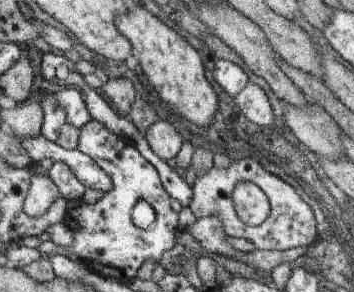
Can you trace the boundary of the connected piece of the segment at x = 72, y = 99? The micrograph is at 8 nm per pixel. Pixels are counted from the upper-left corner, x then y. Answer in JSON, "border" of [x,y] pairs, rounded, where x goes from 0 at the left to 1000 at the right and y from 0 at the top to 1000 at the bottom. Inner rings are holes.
{"border":[[[192,298],[189,305],[164,308],[144,301],[141,322],[127,332],[150,329],[178,373],[186,373],[189,414],[212,435],[234,435],[260,401],[246,373],[237,318],[226,298]]]}

